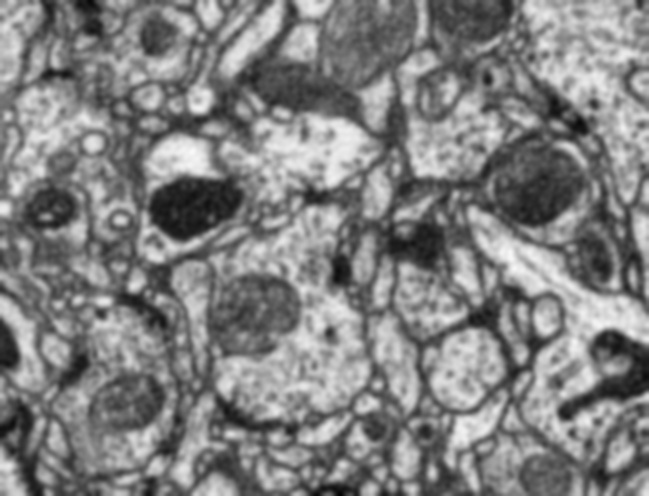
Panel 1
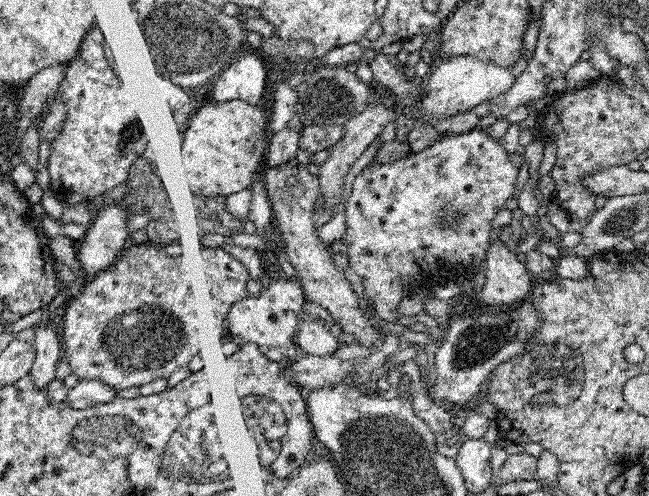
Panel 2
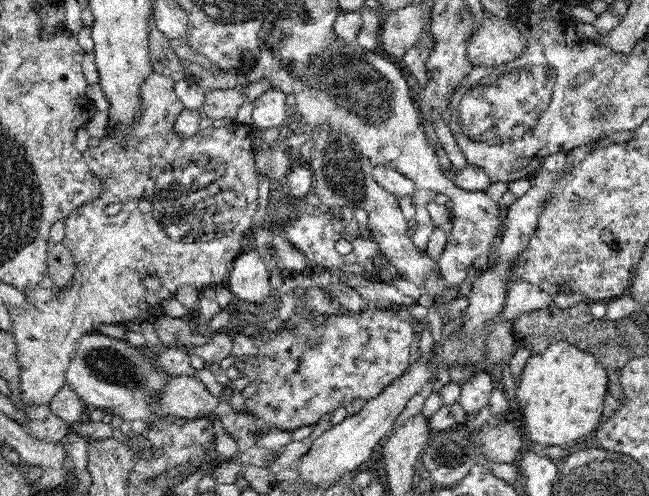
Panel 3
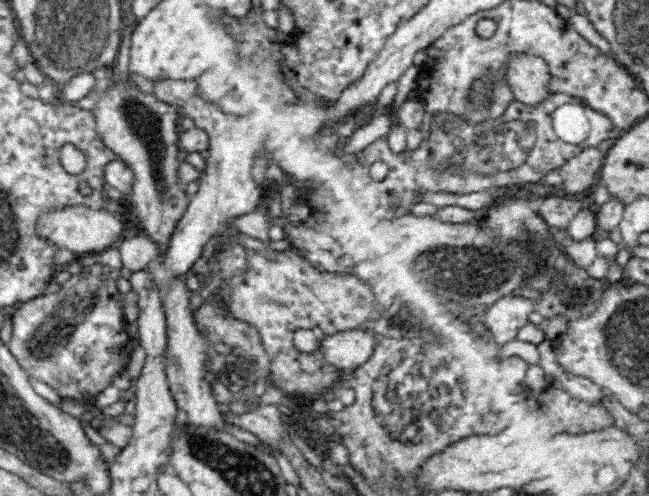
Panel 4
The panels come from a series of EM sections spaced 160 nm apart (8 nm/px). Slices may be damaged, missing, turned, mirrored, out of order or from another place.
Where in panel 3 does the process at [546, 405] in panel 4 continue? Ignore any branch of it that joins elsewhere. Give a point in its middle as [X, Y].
[165, 61]

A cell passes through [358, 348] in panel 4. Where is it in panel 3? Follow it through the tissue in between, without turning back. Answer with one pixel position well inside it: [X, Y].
[250, 282]

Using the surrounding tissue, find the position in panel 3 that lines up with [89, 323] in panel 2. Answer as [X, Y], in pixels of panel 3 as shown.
[632, 217]

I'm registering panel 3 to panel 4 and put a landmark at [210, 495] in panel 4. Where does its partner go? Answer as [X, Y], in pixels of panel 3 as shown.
[130, 417]

